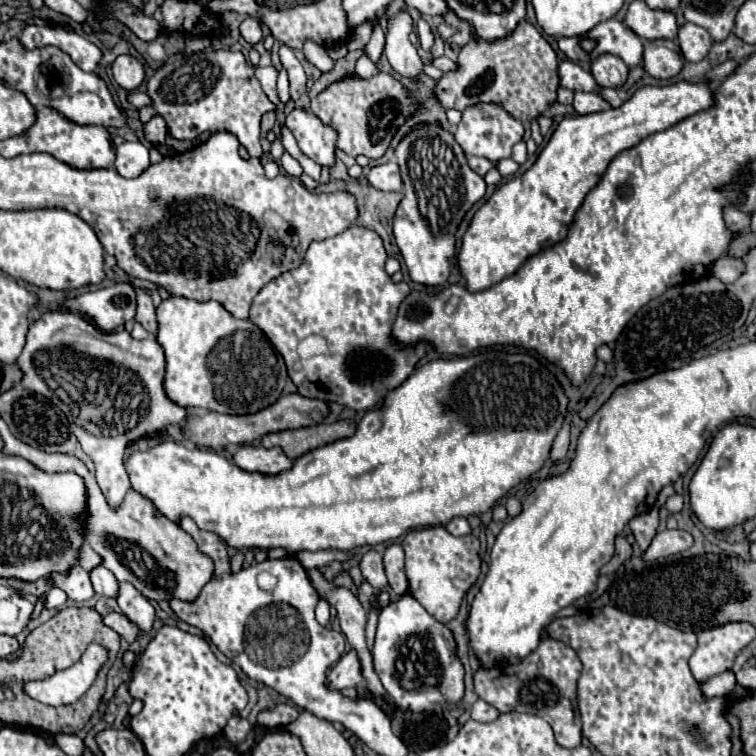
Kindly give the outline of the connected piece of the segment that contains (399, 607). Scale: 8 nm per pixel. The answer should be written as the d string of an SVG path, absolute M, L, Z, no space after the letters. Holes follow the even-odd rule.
M411 595L399 597L395 603L391 603L379 613L373 665L387 695L395 701L397 707L405 711L425 711L441 703L455 705L463 701L465 671L461 659L457 657L457 643L453 631L447 625L439 623L433 615L429 615L425 607ZM423 637L433 643L431 651L425 651Z

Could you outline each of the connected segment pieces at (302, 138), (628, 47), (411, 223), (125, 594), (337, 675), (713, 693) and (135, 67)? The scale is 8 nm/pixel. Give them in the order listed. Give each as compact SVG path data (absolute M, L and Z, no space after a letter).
M293 109L285 121L287 129L295 135L299 149L319 165L333 165L335 161L335 131L323 125L313 113Z
M609 19L587 31L579 37L561 37L559 49L571 61L585 61L591 63L599 55L615 55L621 57L629 67L639 65L643 57L643 43L641 39L621 21Z
M421 123L415 129L411 129L395 147L395 157L401 169L403 179L403 199L397 205L397 211L393 215L393 235L395 243L405 259L405 265L409 269L409 275L415 283L423 285L445 285L449 279L449 273L455 265L455 235L457 229L465 217L465 213L485 197L485 181L481 175L477 175L469 165L463 149L455 141L455 137L443 129L439 123Z
M119 581L119 593L117 593L117 605L119 609L139 625L143 631L151 631L155 609L149 603L147 597L143 597L131 583Z
M355 649L345 653L337 665L331 669L327 675L331 687L335 689L345 689L345 687L357 687L363 681L363 671L361 671L361 661Z
M725 671L725 673L711 677L707 683L703 683L701 691L705 697L727 697L733 691L735 683L737 681L735 681L733 671Z
M129 55L117 57L113 61L111 69L113 69L113 77L119 83L119 87L123 87L127 91L137 91L145 79L143 65L135 57L129 57Z

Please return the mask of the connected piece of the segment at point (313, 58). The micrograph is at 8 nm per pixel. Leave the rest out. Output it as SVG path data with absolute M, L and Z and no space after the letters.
M311 41L305 45L305 57L307 57L319 71L323 71L323 73L333 71L333 67L335 67L335 61L327 55L325 47L315 45L315 43L311 43Z

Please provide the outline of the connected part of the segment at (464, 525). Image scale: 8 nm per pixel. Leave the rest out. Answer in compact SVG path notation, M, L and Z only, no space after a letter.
M455 517L455 519L451 519L451 521L445 525L445 529L447 529L451 535L467 535L467 533L471 531L471 527L469 527L469 523L467 523L465 517Z

